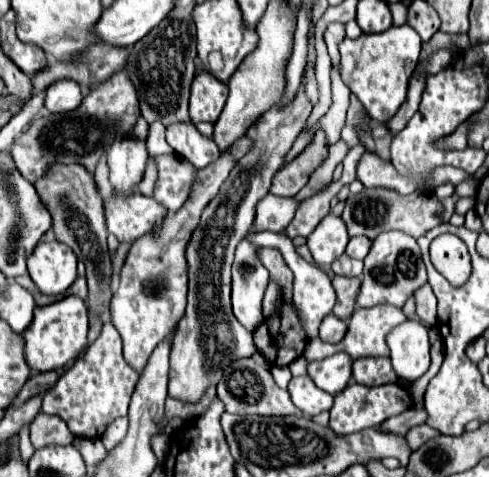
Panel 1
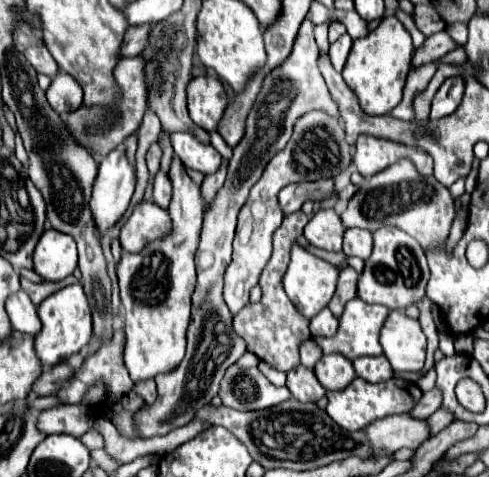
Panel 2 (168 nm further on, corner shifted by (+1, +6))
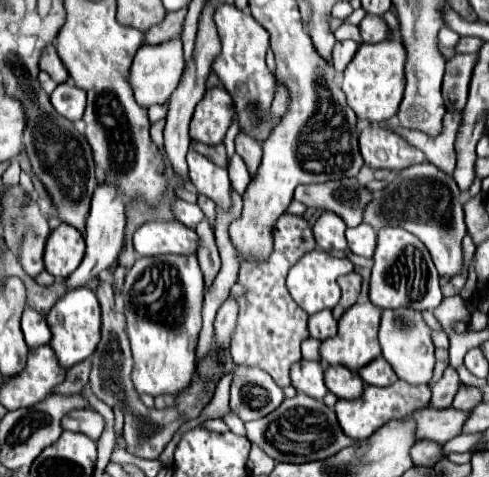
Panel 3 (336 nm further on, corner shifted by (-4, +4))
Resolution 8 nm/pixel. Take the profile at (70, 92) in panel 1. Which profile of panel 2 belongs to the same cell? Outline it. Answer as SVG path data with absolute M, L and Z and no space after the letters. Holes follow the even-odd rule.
M58 72L46 90L46 98L58 114L68 114L82 104L82 88L72 76Z

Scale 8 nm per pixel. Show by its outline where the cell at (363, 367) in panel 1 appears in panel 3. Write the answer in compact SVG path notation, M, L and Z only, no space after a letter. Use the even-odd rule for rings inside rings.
M379 356L373 362L369 362L367 366L363 366L359 370L359 376L363 378L365 384L371 384L371 386L389 386L389 384L397 382L393 368L389 366L389 362L383 356Z

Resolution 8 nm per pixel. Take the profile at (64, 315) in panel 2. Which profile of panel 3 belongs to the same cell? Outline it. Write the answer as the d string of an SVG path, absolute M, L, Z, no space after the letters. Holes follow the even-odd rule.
M87 286L77 288L67 292L49 312L47 316L47 324L53 332L51 338L51 348L55 350L59 364L63 368L71 368L79 362L83 362L85 358L89 358L101 338L101 308L99 308L99 300L95 296L93 290L89 290Z

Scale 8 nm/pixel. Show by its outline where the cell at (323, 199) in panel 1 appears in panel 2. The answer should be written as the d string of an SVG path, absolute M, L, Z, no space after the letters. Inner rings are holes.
M302 210L284 218L282 226L274 232L272 258L270 258L268 266L264 268L264 272L260 276L262 300L258 304L244 306L244 310L240 310L234 316L234 330L246 340L248 352L256 354L260 360L264 360L266 364L270 364L272 368L282 370L282 372L288 372L288 370L292 370L292 368L296 368L300 364L298 348L300 348L300 344L304 340L310 338L310 330L308 330L310 322L290 302L290 298L284 292L284 284L282 284L284 270L288 268L288 262L290 262L290 246L302 234L302 230L308 224L308 220L310 218Z

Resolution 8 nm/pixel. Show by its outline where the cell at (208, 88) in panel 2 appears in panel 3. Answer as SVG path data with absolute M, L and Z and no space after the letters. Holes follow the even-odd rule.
M211 88L195 108L195 118L189 126L189 136L195 142L217 146L223 142L233 122L233 100L223 88Z

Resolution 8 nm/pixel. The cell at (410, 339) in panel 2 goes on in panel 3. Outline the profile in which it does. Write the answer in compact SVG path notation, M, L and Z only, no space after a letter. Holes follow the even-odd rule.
M397 308L381 312L379 344L383 358L393 366L395 374L409 384L429 384L435 366L435 346L431 340L431 328L425 324L421 312L413 308Z

